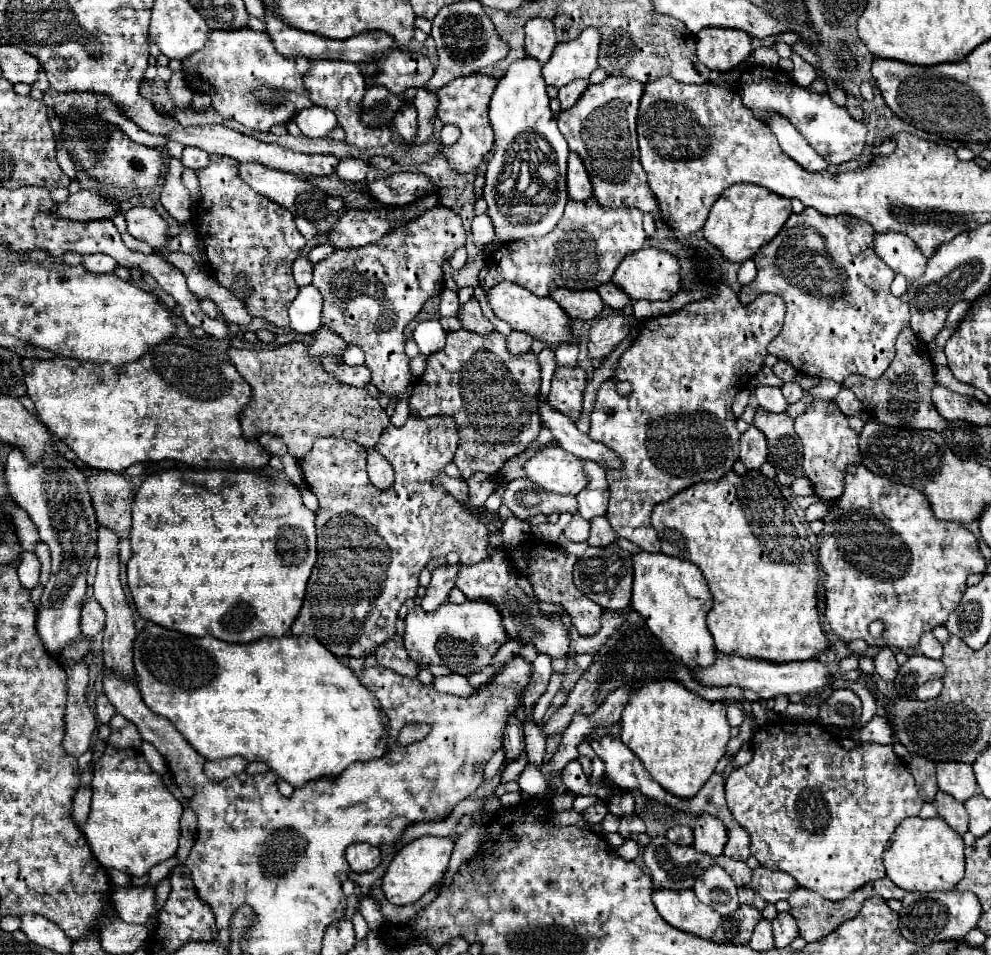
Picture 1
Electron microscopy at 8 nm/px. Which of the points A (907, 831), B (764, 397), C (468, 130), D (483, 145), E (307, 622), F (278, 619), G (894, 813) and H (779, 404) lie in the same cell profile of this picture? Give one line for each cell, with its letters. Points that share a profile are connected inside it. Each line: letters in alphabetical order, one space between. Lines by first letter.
A
B H
C D
E
F
G

